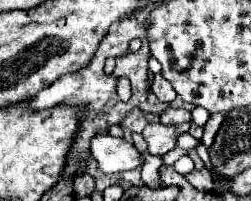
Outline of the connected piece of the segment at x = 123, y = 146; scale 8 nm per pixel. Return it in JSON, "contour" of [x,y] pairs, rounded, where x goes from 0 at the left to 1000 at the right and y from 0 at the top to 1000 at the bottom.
{"contour":[[[442,672],[371,682],[363,761],[410,861],[482,861],[570,831],[570,771],[546,751],[546,731],[522,701]]]}

